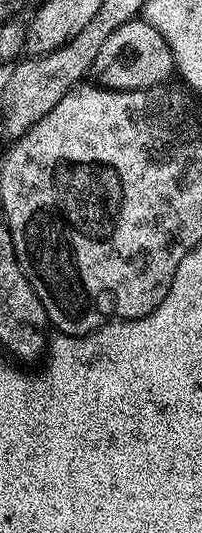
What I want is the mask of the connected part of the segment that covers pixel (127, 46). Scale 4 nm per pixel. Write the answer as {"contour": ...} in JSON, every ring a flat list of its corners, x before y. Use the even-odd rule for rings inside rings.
{"contour":[[135,20,120,24,116,32,112,32,100,52,96,52,96,58,92,67,92,74,98,78,97,85,104,86,108,90,145,90,157,82,166,82,170,73,175,73,174,57,168,48,168,44,150,22]]}

